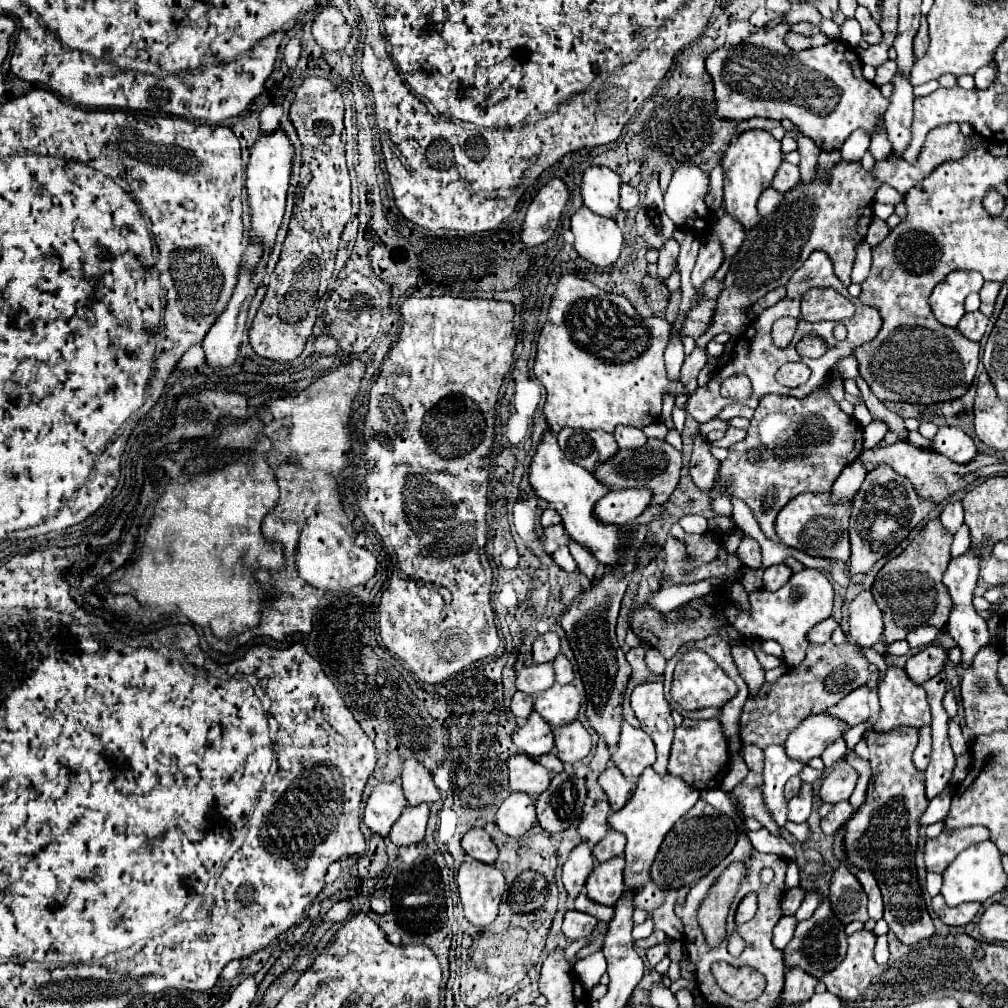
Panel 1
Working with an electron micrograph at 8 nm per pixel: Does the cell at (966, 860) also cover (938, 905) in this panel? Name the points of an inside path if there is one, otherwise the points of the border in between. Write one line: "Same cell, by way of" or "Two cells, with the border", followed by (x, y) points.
Two cells, with the border (940, 894), (944, 897), (944, 902), (947, 903), (949, 907), (958, 907), (963, 903), (970, 902), (979, 902), (980, 904), (982, 904)

